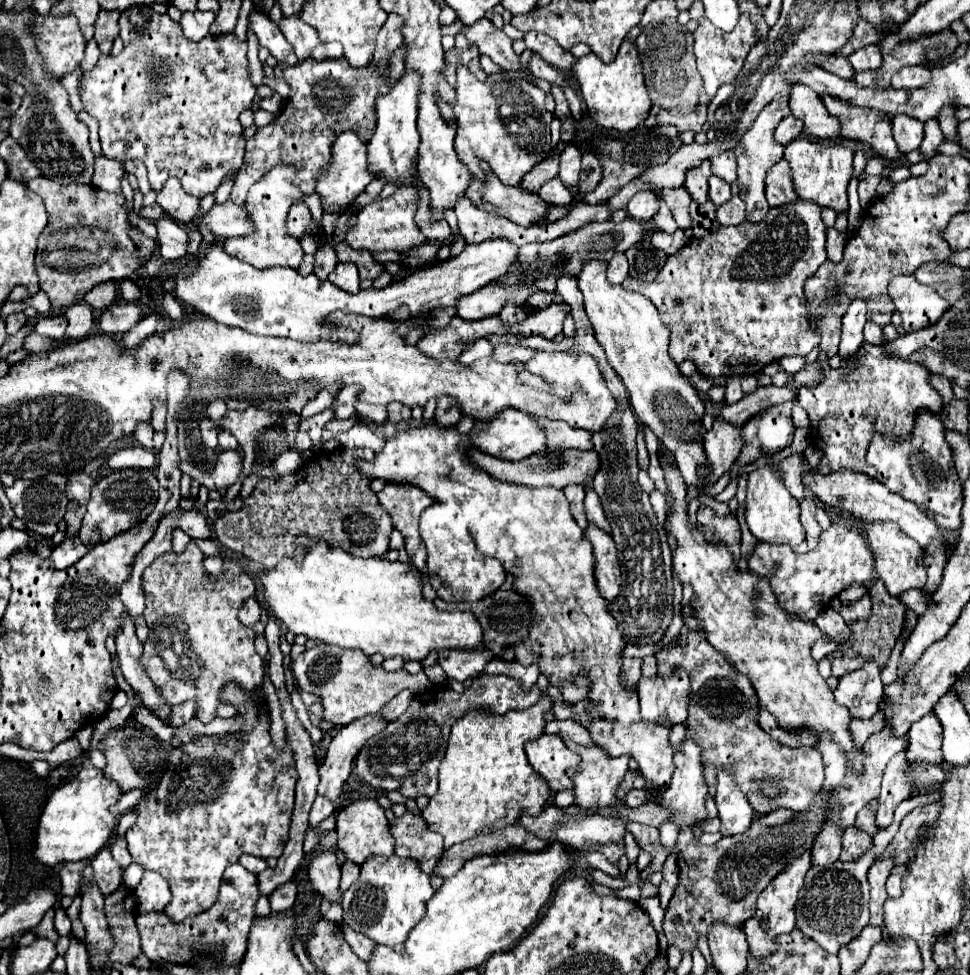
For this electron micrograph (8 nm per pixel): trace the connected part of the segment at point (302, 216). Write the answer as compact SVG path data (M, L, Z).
M294 208L294 212L290 212L290 218L288 218L288 232L294 238L302 238L310 222L312 222L312 215L309 209Z

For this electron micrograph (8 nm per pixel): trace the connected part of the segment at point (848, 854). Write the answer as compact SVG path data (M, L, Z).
M856 826L846 828L844 830L844 838L842 838L842 854L840 860L848 862L848 860L858 860L858 856L864 856L866 852L870 852L872 848L872 838L858 830Z

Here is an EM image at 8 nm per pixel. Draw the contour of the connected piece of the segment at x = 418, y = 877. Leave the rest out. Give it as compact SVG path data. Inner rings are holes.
M370 856L360 870L360 878L344 892L344 922L356 932L366 934L374 942L402 948L408 932L424 918L426 900L434 896L430 876L422 872L418 860L402 860L398 856Z

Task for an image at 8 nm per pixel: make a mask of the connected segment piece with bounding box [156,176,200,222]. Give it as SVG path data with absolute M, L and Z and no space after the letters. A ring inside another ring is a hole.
M172 176L164 188L158 192L158 200L156 200L170 218L178 220L178 222L188 222L196 216L196 212L200 210L200 198L196 196L188 196L180 184L180 180L176 180L176 176Z

